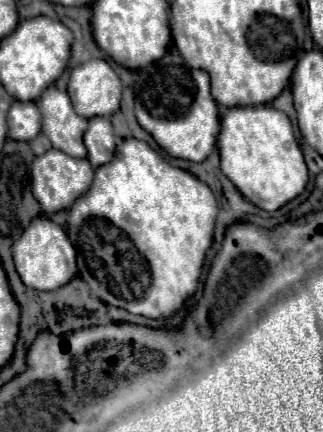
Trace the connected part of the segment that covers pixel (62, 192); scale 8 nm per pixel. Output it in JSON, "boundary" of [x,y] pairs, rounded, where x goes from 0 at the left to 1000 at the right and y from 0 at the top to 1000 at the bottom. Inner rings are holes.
{"boundary":[[[167,343],[130,361],[111,361],[99,375],[99,449],[142,495],[217,481],[235,458],[272,444],[285,412],[291,412],[291,389],[272,380],[272,370],[223,366]]]}

